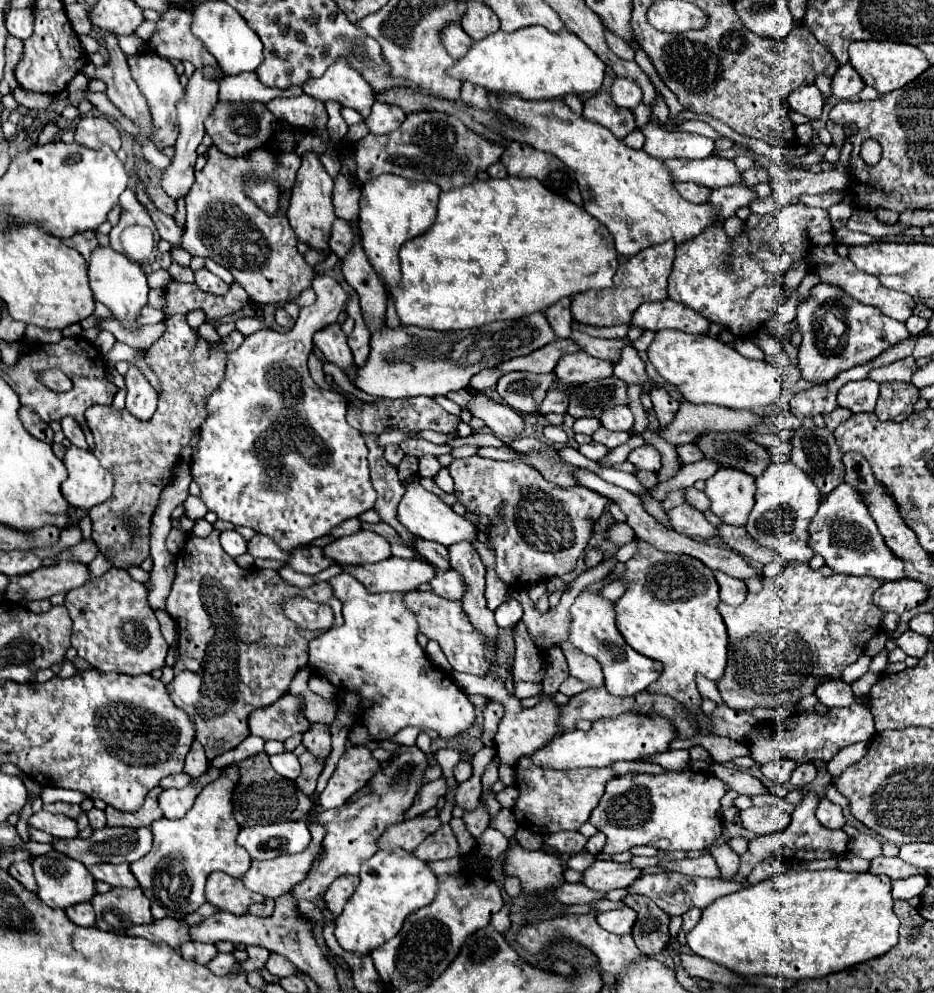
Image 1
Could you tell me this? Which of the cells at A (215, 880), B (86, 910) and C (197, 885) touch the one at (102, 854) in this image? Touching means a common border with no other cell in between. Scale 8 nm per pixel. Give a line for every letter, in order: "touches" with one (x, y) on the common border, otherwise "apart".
A: apart
B: apart
C: touches (148, 849)

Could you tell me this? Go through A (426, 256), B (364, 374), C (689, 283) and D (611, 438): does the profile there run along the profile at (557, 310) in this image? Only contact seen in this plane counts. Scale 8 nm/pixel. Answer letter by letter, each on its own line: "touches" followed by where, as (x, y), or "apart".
A: touches (555, 302)
B: touches (549, 325)
C: apart
D: apart

